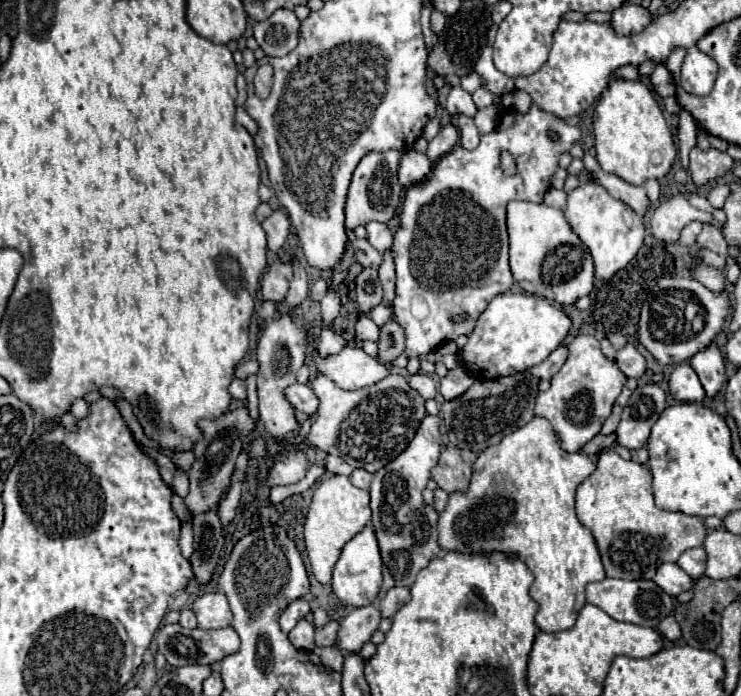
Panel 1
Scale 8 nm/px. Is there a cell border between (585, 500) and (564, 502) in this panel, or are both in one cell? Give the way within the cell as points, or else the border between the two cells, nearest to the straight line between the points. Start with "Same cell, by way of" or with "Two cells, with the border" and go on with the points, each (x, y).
Two cells, with the border (595, 460), (596, 469), (578, 486), (575, 495), (575, 509), (578, 520), (593, 532), (607, 577)

